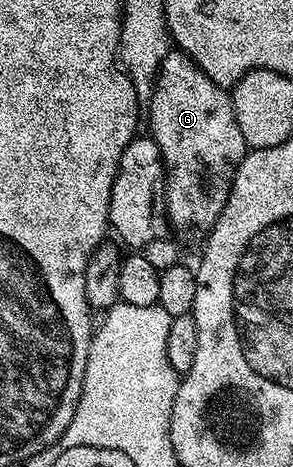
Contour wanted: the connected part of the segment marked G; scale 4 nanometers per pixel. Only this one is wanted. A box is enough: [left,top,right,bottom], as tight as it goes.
[149,48,249,231]

